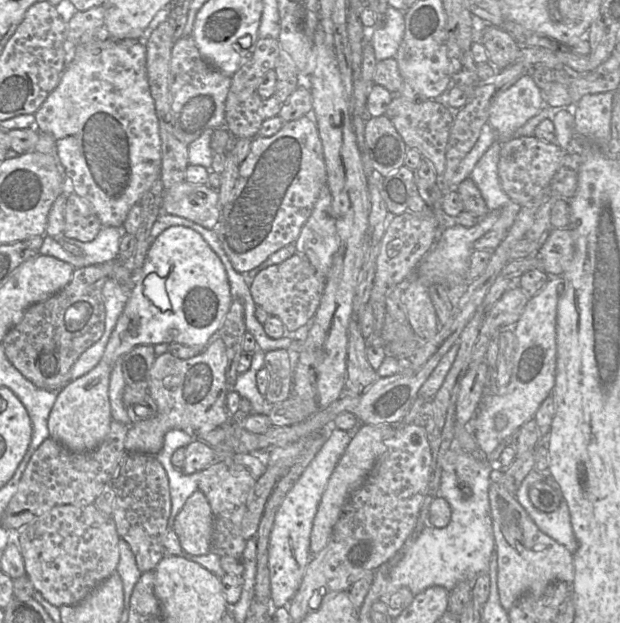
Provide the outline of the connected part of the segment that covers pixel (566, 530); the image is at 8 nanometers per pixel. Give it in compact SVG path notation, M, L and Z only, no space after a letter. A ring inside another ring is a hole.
M531 471L516 491L515 498L543 533L564 546L571 554L576 552L578 541L573 532L569 507L559 484L550 474L543 476L535 471ZM541 481L546 481L551 485L560 498L559 507L553 512L545 513L538 510L529 499L529 487Z

